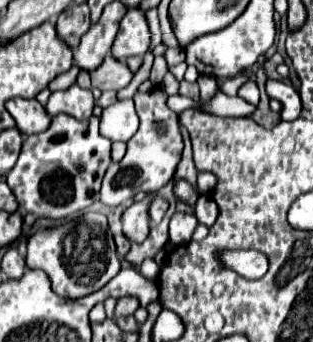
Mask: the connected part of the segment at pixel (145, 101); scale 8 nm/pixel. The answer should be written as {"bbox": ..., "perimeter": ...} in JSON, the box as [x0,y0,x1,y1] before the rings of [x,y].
{"bbox":[99,87,183,207],"perimeter":[[[153,87],[153,91],[149,93],[135,93],[135,109],[141,125],[137,133],[127,141],[125,157],[117,163],[111,163],[109,171],[103,177],[99,191],[99,200],[103,205],[114,207],[133,199],[139,191],[143,191],[147,177],[151,177],[151,191],[159,191],[175,175],[183,151],[183,139],[179,131],[179,115],[165,107],[165,99],[167,93],[159,87]]]}

